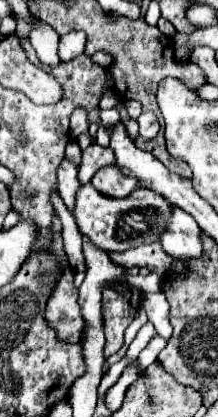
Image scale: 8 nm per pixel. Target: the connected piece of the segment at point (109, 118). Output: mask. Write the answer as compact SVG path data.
M115 108L109 110L101 110L100 120L102 126L109 134L108 128L118 123L118 111Z

